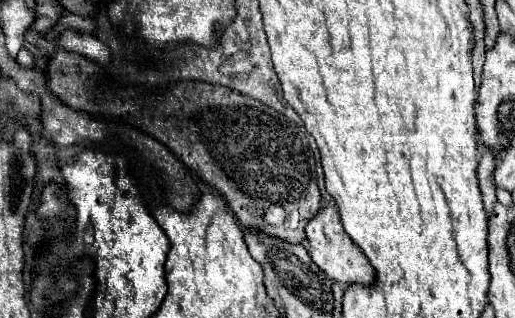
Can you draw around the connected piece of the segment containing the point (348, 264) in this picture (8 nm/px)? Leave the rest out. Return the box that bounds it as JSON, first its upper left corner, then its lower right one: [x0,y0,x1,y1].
[306,206,374,284]

